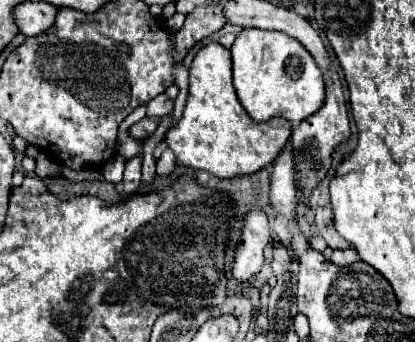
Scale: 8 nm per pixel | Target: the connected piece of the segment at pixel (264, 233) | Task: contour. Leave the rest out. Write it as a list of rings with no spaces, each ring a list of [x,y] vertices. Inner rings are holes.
[[[253,209],[245,215],[245,223],[243,223],[243,235],[241,235],[241,243],[235,249],[235,263],[233,263],[233,279],[243,283],[253,279],[263,263],[263,251],[269,245],[271,239],[271,229],[269,229],[269,221],[267,215],[259,209]]]

